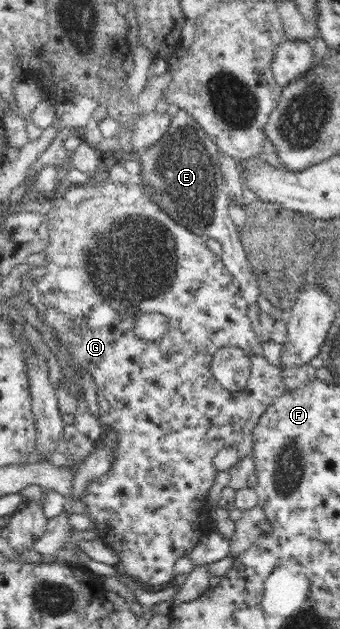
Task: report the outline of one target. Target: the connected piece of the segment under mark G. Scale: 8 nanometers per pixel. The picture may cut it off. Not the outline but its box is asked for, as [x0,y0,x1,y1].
[27,178,287,589]

